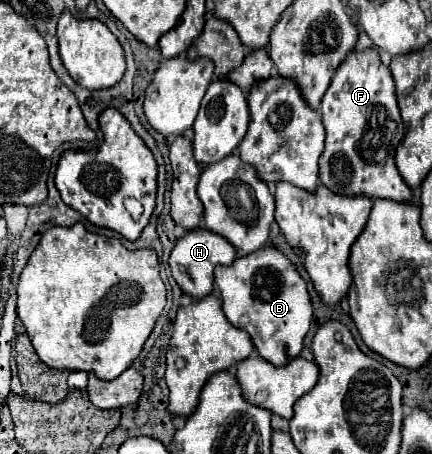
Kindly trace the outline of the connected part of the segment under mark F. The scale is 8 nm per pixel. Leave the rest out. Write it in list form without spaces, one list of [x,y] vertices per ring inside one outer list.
[[[370,48],[364,52],[352,52],[350,58],[344,60],[342,68],[334,74],[330,88],[326,90],[320,106],[322,122],[326,128],[326,146],[320,156],[320,184],[340,196],[368,196],[372,200],[396,200],[396,202],[410,202],[412,190],[406,186],[402,176],[396,170],[394,154],[398,144],[404,138],[404,124],[400,118],[396,90],[390,70],[380,62],[378,50]]]

